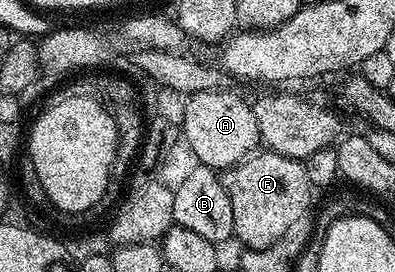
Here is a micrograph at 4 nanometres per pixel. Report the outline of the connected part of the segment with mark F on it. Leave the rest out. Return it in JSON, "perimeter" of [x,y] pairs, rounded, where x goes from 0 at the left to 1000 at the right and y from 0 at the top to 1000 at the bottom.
{"perimeter":[[[663,551],[590,618],[570,621],[559,654],[587,743],[592,868],[608,893],[623,897],[613,904],[625,915],[689,904],[709,875],[709,860],[719,860],[719,846],[729,846],[739,816],[767,805],[785,765],[790,680],[767,592]]]}

